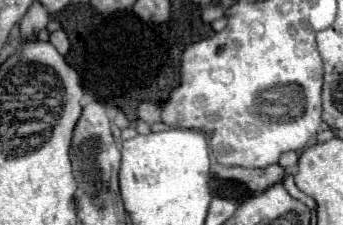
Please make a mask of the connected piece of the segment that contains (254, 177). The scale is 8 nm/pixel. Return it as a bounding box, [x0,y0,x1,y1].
[211,162,285,192]

